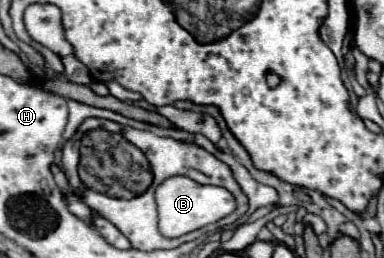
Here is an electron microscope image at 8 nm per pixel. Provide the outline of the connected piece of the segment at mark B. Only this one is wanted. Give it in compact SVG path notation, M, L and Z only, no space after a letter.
M171 177L157 187L159 231L163 237L181 237L205 225L211 225L237 209L235 197L217 185L201 185L189 177Z

